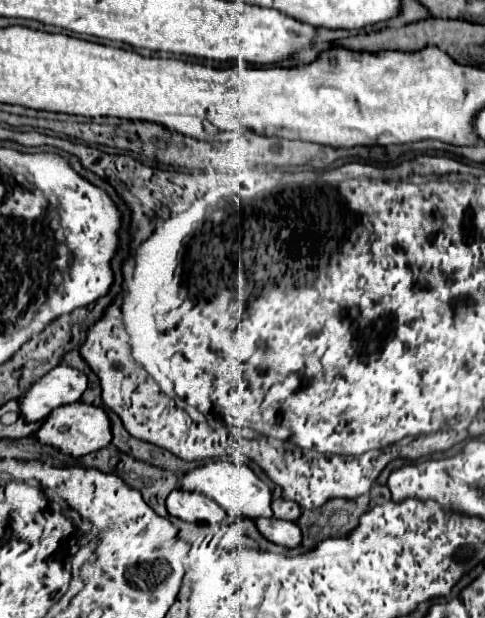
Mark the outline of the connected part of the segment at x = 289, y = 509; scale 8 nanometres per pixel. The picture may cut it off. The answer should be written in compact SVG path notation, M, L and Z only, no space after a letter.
M276 498L272 502L272 512L276 518L282 518L282 520L296 520L300 516L300 506L294 502L294 500L286 500L286 498Z

